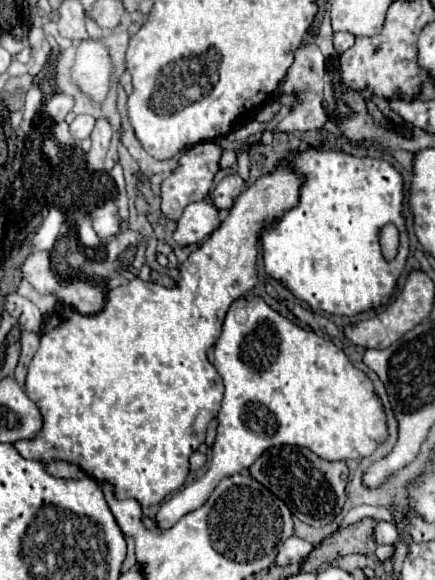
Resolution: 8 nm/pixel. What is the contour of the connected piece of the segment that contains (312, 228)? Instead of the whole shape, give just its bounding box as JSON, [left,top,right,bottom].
[262,149,408,315]

